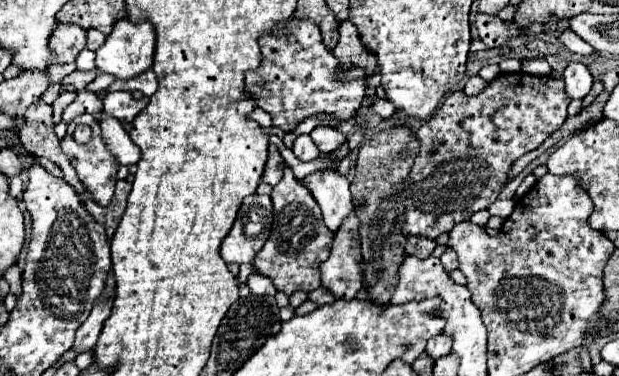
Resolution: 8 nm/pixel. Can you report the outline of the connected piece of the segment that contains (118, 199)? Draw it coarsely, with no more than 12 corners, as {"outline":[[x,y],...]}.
{"outline":[[117,180],[111,204],[95,204],[83,188],[83,206],[109,238],[125,212],[131,184]]}

